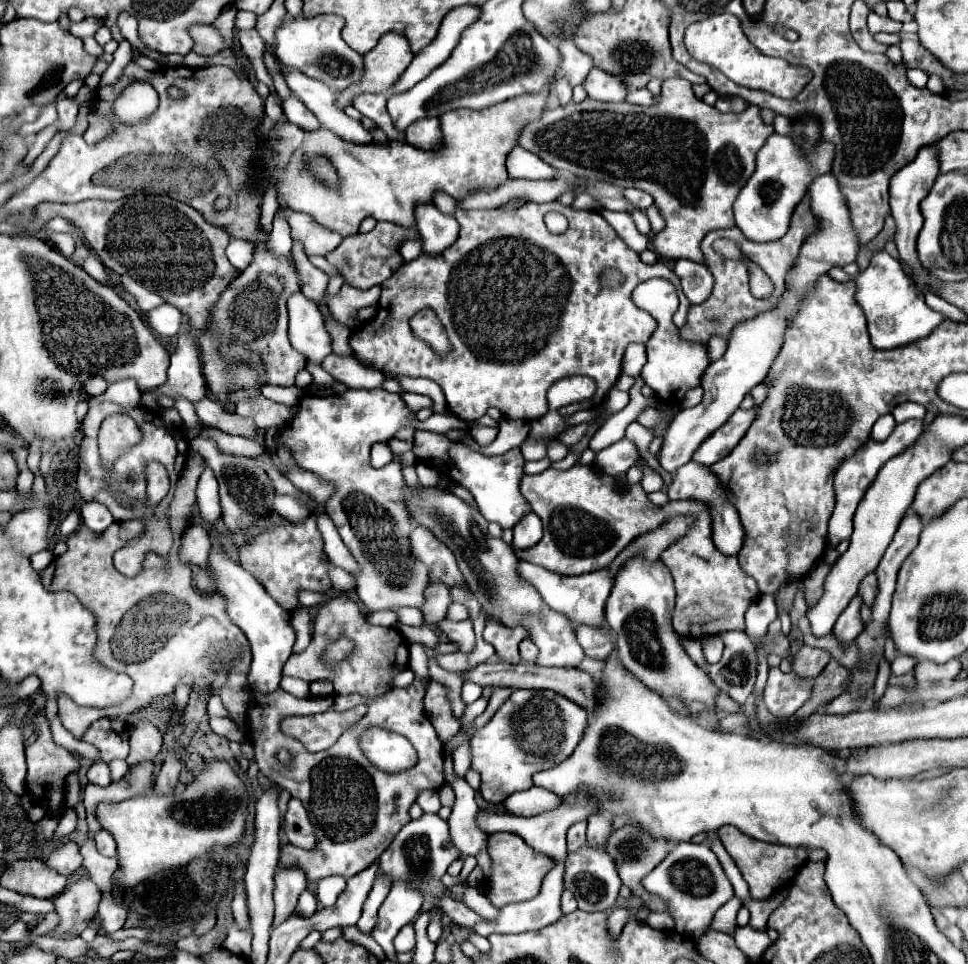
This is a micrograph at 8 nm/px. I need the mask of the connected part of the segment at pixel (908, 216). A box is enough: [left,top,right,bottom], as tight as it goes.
[889,147,939,293]

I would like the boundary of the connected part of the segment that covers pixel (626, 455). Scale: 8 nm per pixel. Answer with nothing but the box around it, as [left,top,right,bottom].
[593,437,639,475]

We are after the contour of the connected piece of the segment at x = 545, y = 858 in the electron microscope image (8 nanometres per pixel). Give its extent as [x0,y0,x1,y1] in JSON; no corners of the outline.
[487,833,555,908]

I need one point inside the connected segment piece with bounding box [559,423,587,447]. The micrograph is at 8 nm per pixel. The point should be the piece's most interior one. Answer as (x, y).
(573, 435)

